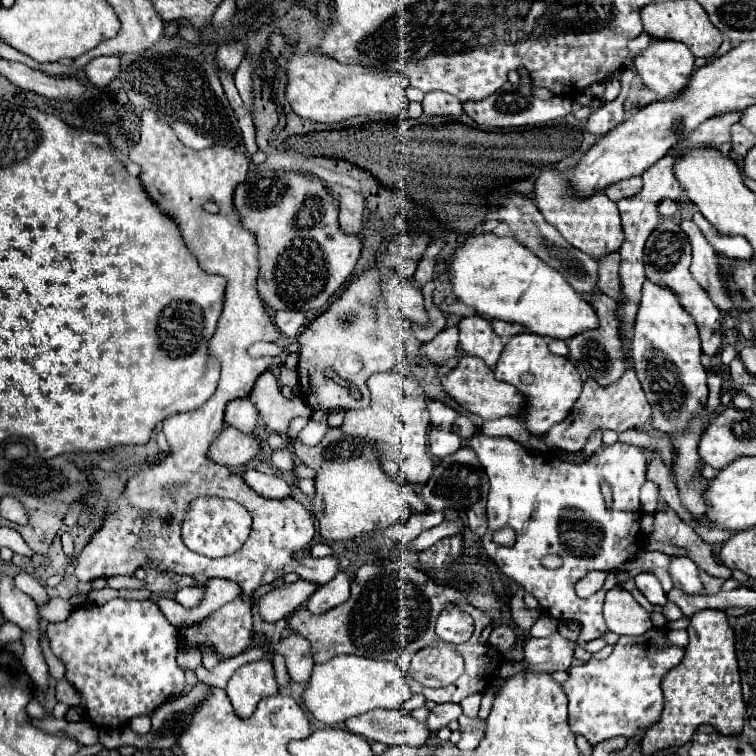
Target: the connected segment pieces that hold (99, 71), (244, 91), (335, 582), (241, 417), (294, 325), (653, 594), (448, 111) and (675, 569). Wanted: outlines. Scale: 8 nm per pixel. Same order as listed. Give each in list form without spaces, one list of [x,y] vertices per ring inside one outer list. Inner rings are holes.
[[[97,57],[85,67],[87,79],[97,87],[107,87],[119,73],[119,57]]]
[[[247,55],[247,57],[241,61],[241,65],[239,65],[237,73],[235,73],[235,87],[237,87],[241,99],[243,99],[245,107],[247,107],[247,113],[253,111],[253,97],[251,97],[253,81],[251,81],[251,75],[253,75],[253,67],[251,67],[251,57]]]
[[[339,571],[329,583],[321,585],[307,601],[307,609],[315,615],[321,615],[341,603],[345,603],[349,597],[349,577],[345,571]]]
[[[249,397],[229,401],[229,405],[225,409],[225,423],[227,425],[237,427],[239,431],[243,431],[247,435],[253,435],[257,421],[259,421],[259,411]]]
[[[277,311],[275,313],[275,327],[287,335],[287,337],[297,337],[301,327],[305,325],[305,315],[303,313],[293,313],[293,311]]]
[[[653,573],[635,575],[635,585],[649,599],[649,603],[653,603],[653,605],[665,605],[667,603],[667,595]]]
[[[431,91],[425,95],[423,99],[423,111],[429,115],[461,115],[461,101],[457,101],[457,97],[449,95],[449,93],[441,93],[441,91]]]
[[[671,555],[669,557],[669,575],[673,579],[673,585],[685,593],[697,595],[703,591],[703,585],[697,575],[697,565],[689,557]]]

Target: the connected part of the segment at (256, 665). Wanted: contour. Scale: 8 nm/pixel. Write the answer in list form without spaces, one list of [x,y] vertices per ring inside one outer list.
[[[253,661],[231,675],[225,691],[235,707],[235,713],[241,719],[247,719],[249,713],[255,711],[257,703],[263,697],[275,695],[277,689],[279,685],[271,661]]]

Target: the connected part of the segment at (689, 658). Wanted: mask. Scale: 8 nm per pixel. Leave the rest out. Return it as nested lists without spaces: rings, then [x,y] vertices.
[[[703,609],[689,617],[687,633],[689,645],[685,647],[683,661],[661,681],[665,693],[663,713],[641,739],[641,749],[645,755],[665,747],[685,745],[691,741],[699,725],[713,725],[723,735],[741,733],[744,727],[745,703],[735,659],[735,635],[727,623],[727,613],[719,609]]]

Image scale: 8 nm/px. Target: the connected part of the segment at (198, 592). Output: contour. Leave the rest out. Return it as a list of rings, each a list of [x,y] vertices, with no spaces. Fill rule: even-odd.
[[[197,585],[181,587],[181,589],[175,593],[175,601],[177,601],[179,605],[183,605],[185,609],[199,607],[203,599],[205,599],[205,587],[197,587]]]

